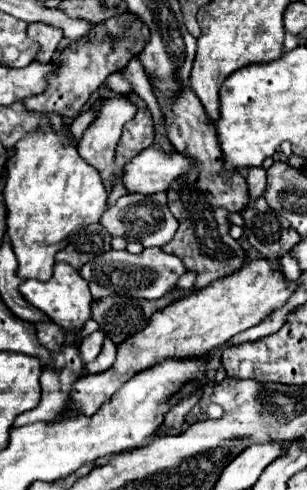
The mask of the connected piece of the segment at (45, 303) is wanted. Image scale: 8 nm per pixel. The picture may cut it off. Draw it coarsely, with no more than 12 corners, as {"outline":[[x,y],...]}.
{"outline":[[67,262],[19,294],[67,330],[91,318],[89,284]]}

